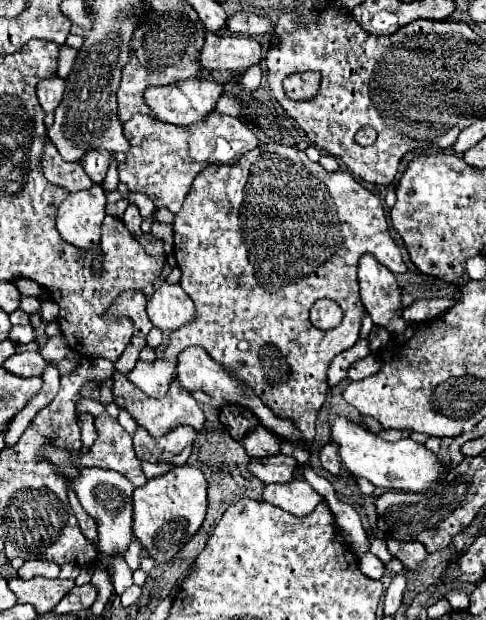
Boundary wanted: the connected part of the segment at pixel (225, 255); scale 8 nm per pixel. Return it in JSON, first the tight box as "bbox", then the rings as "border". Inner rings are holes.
{"bbox":[129,143,407,451],"border":[[[261,143],[257,149],[245,153],[237,163],[231,165],[209,165],[205,167],[193,181],[191,191],[187,193],[185,201],[183,201],[183,209],[181,213],[175,215],[173,221],[173,231],[175,231],[175,245],[173,245],[173,255],[177,259],[177,267],[181,269],[181,287],[183,291],[191,297],[193,305],[195,305],[195,319],[189,321],[189,325],[183,325],[181,329],[171,333],[171,343],[167,345],[165,357],[155,361],[155,363],[145,363],[145,361],[137,361],[135,369],[129,373],[129,381],[133,381],[141,391],[145,391],[149,397],[163,397],[169,389],[169,383],[177,377],[177,355],[189,347],[189,345],[199,345],[203,347],[211,359],[215,359],[217,363],[231,367],[255,393],[257,397],[261,397],[261,401],[265,401],[265,405],[269,405],[269,409],[273,409],[273,413],[277,413],[277,417],[293,421],[293,425],[297,425],[297,429],[301,429],[301,435],[305,437],[305,449],[311,451],[313,447],[313,437],[315,437],[315,421],[317,421],[317,413],[327,397],[327,369],[331,365],[331,361],[345,349],[353,347],[355,341],[359,339],[359,327],[361,327],[361,315],[363,315],[363,303],[359,299],[359,283],[357,283],[357,263],[359,257],[363,253],[371,253],[379,263],[383,263],[385,267],[389,267],[393,273],[405,273],[407,265],[401,259],[401,251],[395,245],[391,233],[389,233],[389,225],[385,219],[385,211],[383,205],[379,201],[379,197],[375,197],[371,191],[367,191],[361,183],[355,181],[355,177],[347,171],[337,171],[331,175],[319,165],[309,161],[309,157],[305,155],[305,151],[297,149],[297,147],[287,147],[287,145],[279,145],[279,143]],[[317,299],[333,299],[337,305],[341,305],[343,309],[343,323],[335,329],[329,331],[321,331],[317,327],[311,325],[309,321],[309,309]]]}

